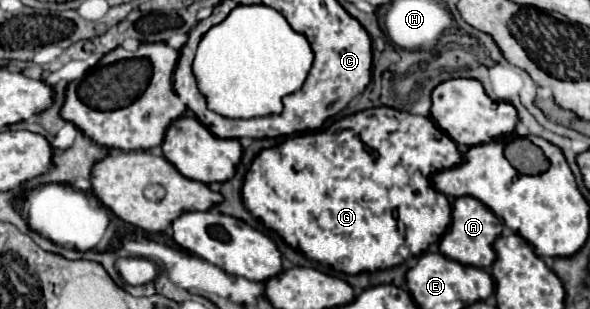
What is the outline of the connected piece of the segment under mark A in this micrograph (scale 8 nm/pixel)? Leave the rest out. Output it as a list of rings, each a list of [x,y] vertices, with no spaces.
[[[458,197],[452,203],[452,221],[444,235],[438,241],[438,249],[448,259],[454,259],[462,265],[474,265],[474,267],[490,267],[496,259],[492,243],[502,233],[502,223],[490,209],[486,209],[478,199],[472,197]]]

